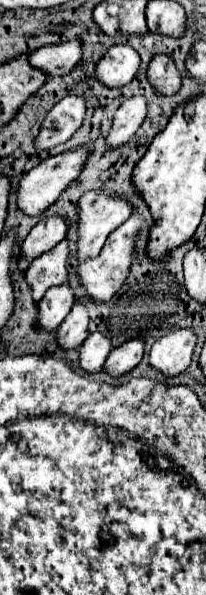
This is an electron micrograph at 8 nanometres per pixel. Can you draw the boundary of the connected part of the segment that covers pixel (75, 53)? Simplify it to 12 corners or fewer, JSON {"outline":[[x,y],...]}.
{"outline":[[79,38],[47,44],[29,62],[51,76],[69,74],[81,62]]}

